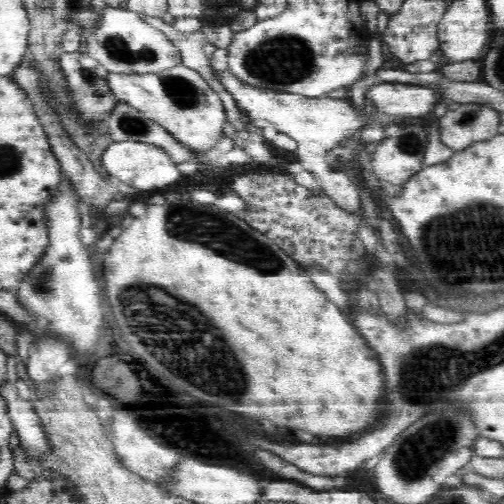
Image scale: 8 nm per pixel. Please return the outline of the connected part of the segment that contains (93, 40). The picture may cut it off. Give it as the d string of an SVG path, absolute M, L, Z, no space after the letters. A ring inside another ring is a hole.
M107 6L102 14L94 10L80 10L74 18L84 32L80 38L88 42L88 54L96 59L108 73L142 74L160 73L181 64L179 48L168 39L166 33L150 26L138 13Z

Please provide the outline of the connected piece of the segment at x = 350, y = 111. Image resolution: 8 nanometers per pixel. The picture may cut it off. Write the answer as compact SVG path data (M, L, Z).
M228 70L224 72L215 72L214 77L220 81L220 85L232 95L236 106L241 114L246 116L246 121L254 126L266 128L272 126L278 132L282 132L296 140L298 162L303 170L316 174L322 180L321 187L328 197L338 208L356 214L360 211L360 194L356 189L351 173L346 170L336 171L332 164L324 160L326 152L336 148L346 136L358 134L360 128L366 124L366 116L358 116L354 106L348 100L333 100L328 97L310 99L306 96L288 94L274 90L265 90L264 88L252 88L241 82L234 74Z

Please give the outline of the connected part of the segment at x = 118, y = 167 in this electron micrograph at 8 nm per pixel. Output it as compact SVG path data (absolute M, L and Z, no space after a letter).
M112 142L102 154L102 167L112 175L118 177L120 181L140 190L152 190L152 188L162 188L168 184L178 182L182 176L178 170L178 164L174 163L164 149L144 142Z

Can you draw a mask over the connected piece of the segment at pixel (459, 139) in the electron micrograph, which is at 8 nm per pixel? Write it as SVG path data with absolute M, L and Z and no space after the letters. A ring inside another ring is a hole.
M462 104L440 117L440 139L446 147L464 150L498 134L500 113L482 104Z

